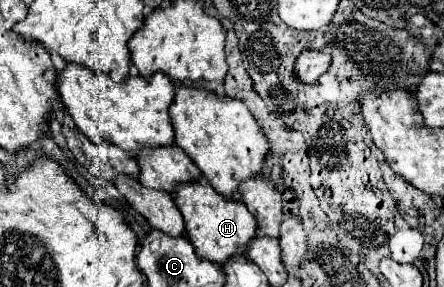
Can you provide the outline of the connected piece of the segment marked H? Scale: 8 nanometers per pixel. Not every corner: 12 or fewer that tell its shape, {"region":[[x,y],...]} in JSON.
{"region":[[179,185],[175,203],[197,257],[245,255],[257,221],[211,185]]}

